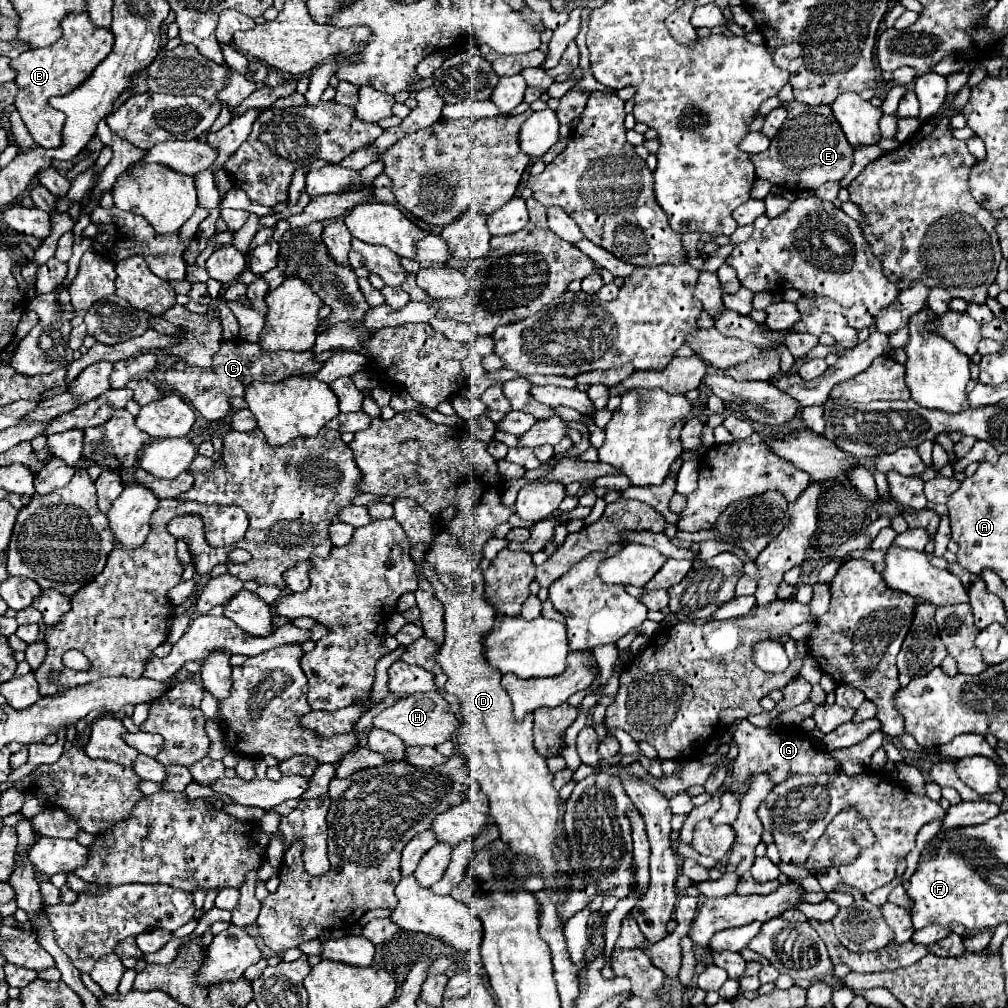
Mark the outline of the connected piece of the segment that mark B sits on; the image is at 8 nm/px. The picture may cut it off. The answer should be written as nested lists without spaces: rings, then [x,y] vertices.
[[[81,11],[81,13],[69,13],[63,19],[63,37],[55,41],[51,47],[23,51],[17,59],[11,61],[11,67],[17,71],[15,83],[19,87],[15,95],[15,105],[37,145],[41,147],[61,145],[61,129],[65,115],[61,111],[55,111],[47,103],[47,99],[53,95],[65,95],[73,91],[79,83],[83,83],[91,75],[91,71],[111,53],[111,47],[113,47],[111,29],[95,27],[89,15]]]

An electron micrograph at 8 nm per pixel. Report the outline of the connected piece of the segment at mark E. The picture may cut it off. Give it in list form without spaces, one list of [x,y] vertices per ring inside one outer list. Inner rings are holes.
[[[799,101],[785,103],[783,107],[787,109],[785,125],[771,139],[765,153],[753,155],[755,175],[791,191],[819,189],[827,181],[841,181],[853,165],[853,147],[841,133],[841,125],[837,125],[831,107],[809,107]]]

